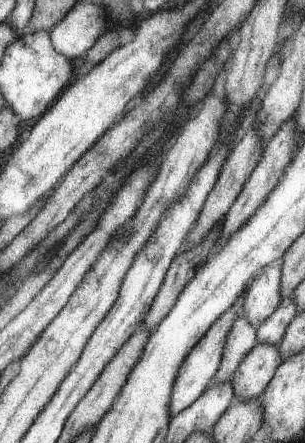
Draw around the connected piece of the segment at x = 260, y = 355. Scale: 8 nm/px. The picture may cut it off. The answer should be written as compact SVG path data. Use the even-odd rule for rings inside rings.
M259 343L244 359L234 375L234 393L240 401L258 400L283 362L278 347Z

